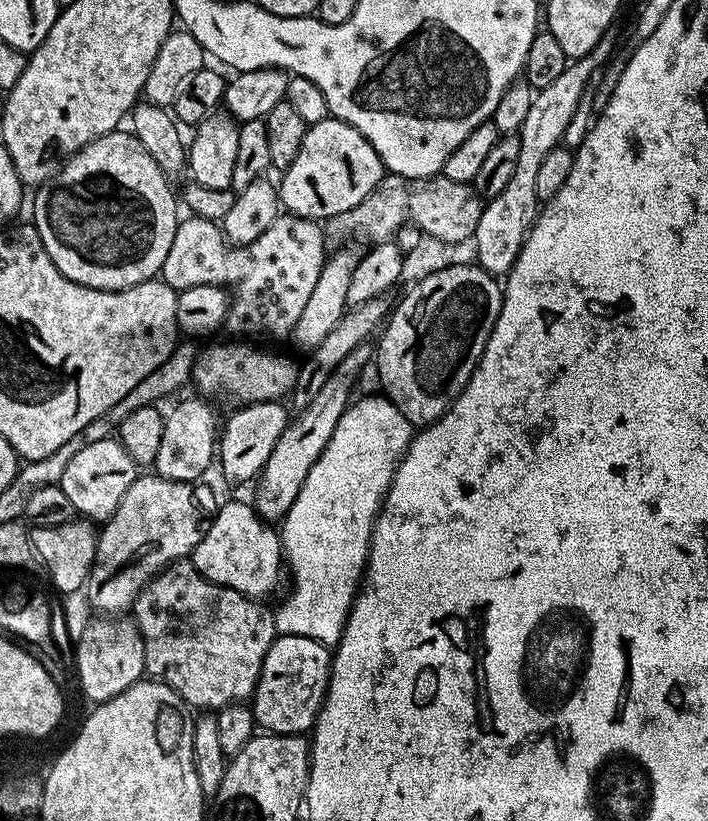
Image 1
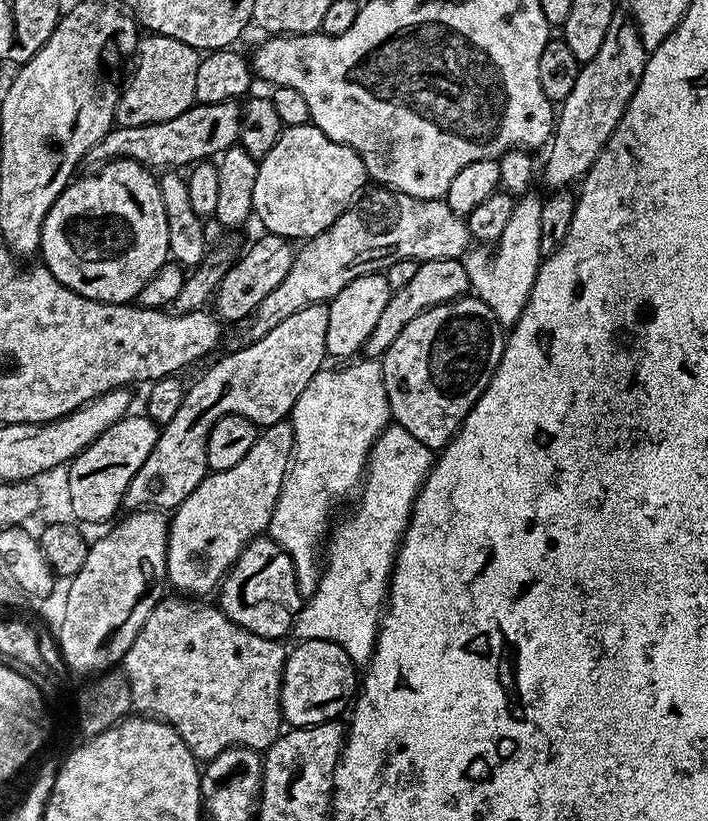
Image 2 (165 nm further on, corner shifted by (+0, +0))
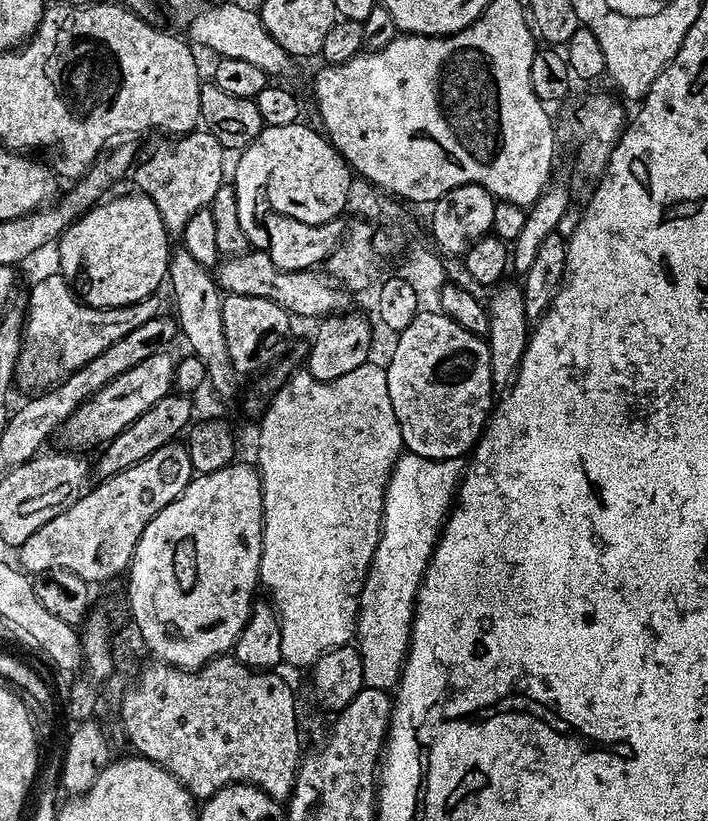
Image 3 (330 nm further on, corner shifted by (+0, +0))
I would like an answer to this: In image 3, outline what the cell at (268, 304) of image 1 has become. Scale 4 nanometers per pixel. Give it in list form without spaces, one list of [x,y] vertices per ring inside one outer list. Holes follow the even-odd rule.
[[[59,274],[44,276],[32,288],[24,317],[24,345],[16,363],[15,387],[47,390],[65,380],[86,362],[98,358],[106,346],[114,346],[122,334],[130,334],[142,322],[161,315],[162,308],[155,295],[147,296],[121,308],[91,308],[79,299]]]

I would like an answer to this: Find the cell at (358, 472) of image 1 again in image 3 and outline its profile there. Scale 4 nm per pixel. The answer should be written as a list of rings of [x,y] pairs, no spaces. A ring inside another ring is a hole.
[[[404,450],[396,459],[396,468],[386,486],[380,541],[364,579],[360,611],[356,613],[354,640],[362,657],[362,678],[366,688],[392,690],[400,683],[408,644],[412,640],[416,595],[440,541],[440,531],[454,507],[465,467],[466,460],[462,456],[435,460]]]

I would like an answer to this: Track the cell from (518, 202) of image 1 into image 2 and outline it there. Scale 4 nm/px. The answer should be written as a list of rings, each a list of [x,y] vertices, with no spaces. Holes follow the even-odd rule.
[[[525,192],[513,203],[510,218],[502,229],[502,238],[496,240],[491,250],[476,246],[463,257],[471,291],[479,300],[486,302],[486,306],[490,306],[494,318],[501,326],[511,326],[518,322],[540,269],[542,257],[538,238],[544,201],[539,195],[536,197],[534,192]]]

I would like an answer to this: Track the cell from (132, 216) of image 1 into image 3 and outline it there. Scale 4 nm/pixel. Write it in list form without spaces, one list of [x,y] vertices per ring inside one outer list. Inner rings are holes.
[[[143,194],[105,199],[60,235],[59,275],[91,308],[121,308],[159,293],[170,259],[170,237],[158,206]]]

